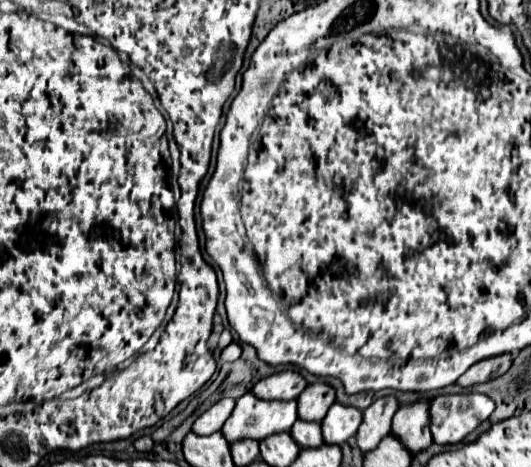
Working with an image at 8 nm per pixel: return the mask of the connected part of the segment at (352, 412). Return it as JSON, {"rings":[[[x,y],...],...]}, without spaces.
{"rings":[[[334,403],[326,413],[326,417],[322,419],[324,443],[342,445],[352,435],[356,435],[360,423],[362,423],[362,413],[358,409]]]}

